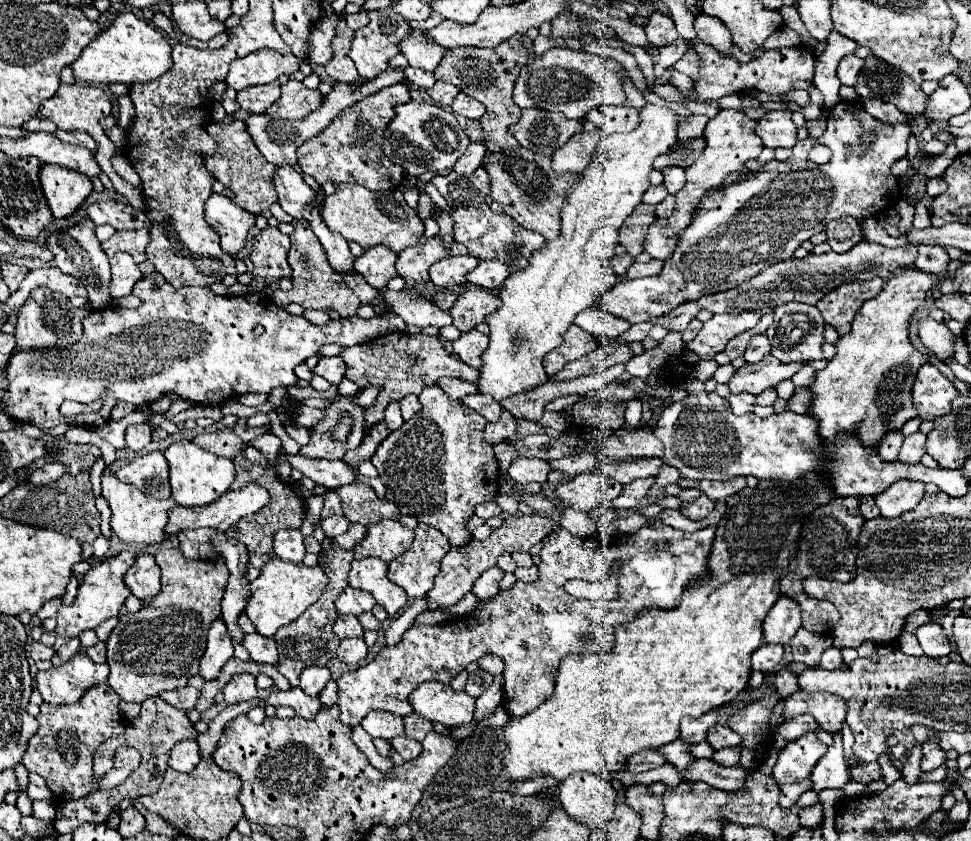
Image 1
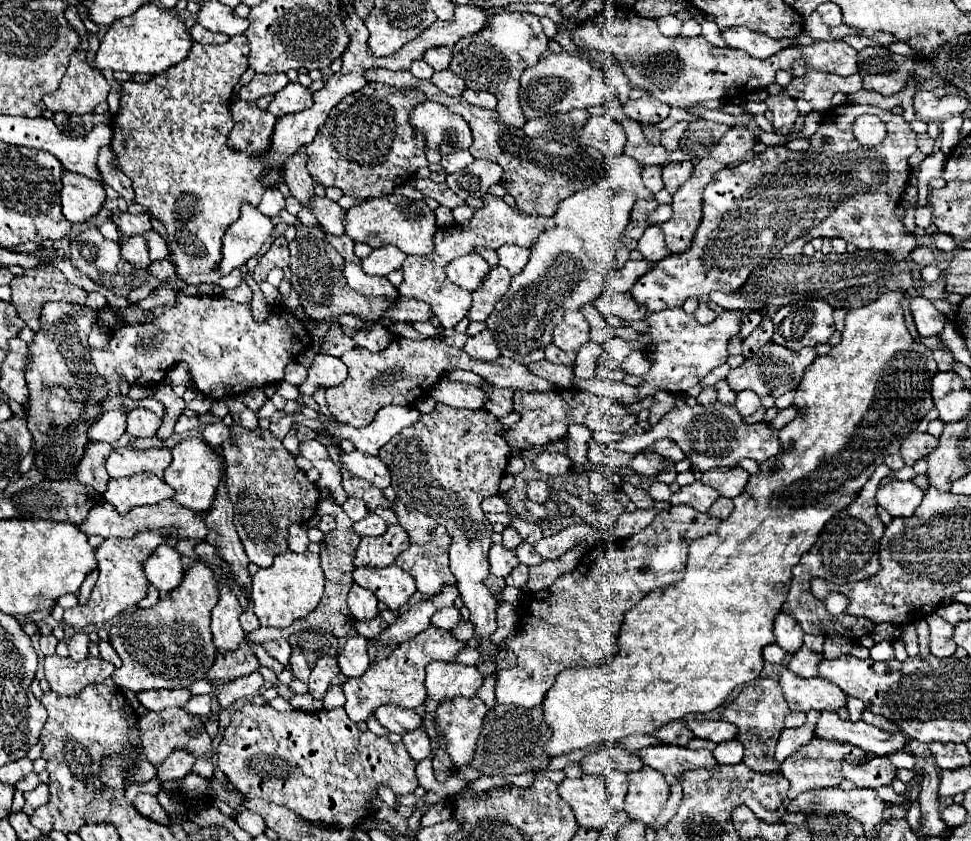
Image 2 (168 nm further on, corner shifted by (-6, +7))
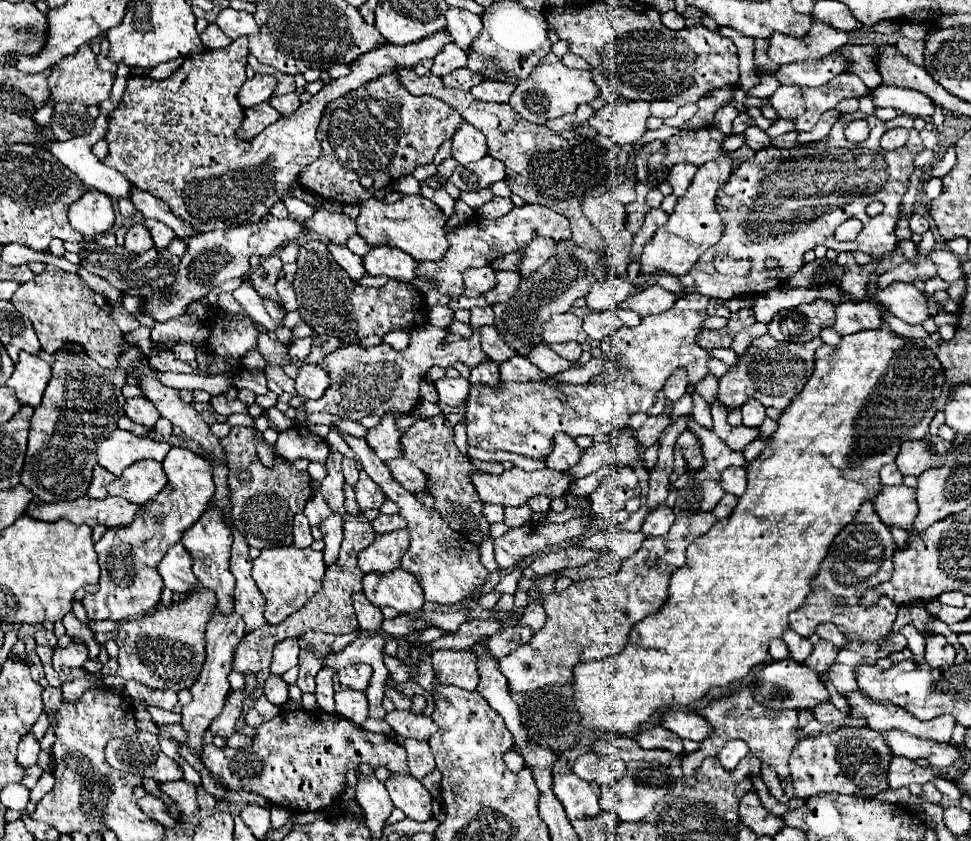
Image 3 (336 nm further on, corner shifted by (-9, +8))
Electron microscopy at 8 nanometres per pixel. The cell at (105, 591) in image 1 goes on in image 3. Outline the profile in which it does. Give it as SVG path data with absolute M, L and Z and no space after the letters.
M174 446L162 460L162 468L166 472L168 484L160 492L160 496L142 504L136 512L136 520L130 526L106 530L106 534L96 542L98 564L102 568L100 590L96 594L86 594L82 600L82 606L86 608L90 620L120 622L126 618L140 618L152 614L160 604L160 594L164 588L162 578L156 570L160 560L164 558L164 552L172 544L180 542L184 530L200 518L200 514L208 506L208 500L212 500L214 496L212 464L202 456L186 448Z

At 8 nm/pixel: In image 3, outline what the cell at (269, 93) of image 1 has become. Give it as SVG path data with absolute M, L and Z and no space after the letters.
M256 74L254 78L246 80L244 86L238 92L238 102L242 108L252 108L256 104L262 104L270 100L272 92L276 88L276 78L268 74Z

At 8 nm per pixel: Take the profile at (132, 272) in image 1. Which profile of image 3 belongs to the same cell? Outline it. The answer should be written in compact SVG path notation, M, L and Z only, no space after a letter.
M132 226L126 232L126 244L124 244L130 252L144 252L154 248L152 236L144 226Z

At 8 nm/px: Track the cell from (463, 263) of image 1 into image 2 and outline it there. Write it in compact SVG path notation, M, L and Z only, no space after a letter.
M467 253L463 257L457 257L455 261L451 261L447 267L445 267L445 273L447 277L467 289L467 291L473 291L477 289L477 285L483 281L483 275L491 269L491 265L477 253Z

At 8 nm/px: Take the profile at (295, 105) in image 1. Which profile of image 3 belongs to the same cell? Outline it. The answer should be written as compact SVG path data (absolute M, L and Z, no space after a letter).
M290 92L290 94L282 94L282 96L272 96L270 98L270 104L282 114L282 116L288 116L292 112L298 110L300 106L300 98L296 92Z

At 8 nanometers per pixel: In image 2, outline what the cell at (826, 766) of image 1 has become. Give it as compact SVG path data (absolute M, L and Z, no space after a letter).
M877 757L863 765L851 765L849 761L841 761L843 777L853 781L855 787L871 787L877 789L879 785L889 785L895 779L897 767L889 763L885 757Z

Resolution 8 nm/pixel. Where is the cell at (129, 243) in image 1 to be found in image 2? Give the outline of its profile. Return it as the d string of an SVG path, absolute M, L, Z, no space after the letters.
M149 229L147 233L143 233L145 241L147 241L147 247L149 247L149 255L151 255L151 261L157 261L157 259L165 259L169 255L169 249L167 249L167 243L165 239L155 231L155 229Z

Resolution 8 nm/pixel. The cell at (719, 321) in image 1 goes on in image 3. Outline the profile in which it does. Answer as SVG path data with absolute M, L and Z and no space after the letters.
M688 292L686 296L680 296L678 304L670 308L668 312L654 314L642 318L638 326L622 326L612 336L608 336L602 342L602 356L606 360L606 370L586 382L586 384L566 384L560 382L558 386L548 386L546 382L508 382L500 384L500 388L490 386L472 386L468 394L468 410L466 410L466 432L468 432L468 444L478 446L484 450L506 450L514 454L522 454L528 458L546 458L548 452L552 452L552 436L554 432L566 432L568 436L596 436L596 434L608 434L612 428L620 428L620 424L628 424L630 414L634 412L646 412L654 402L656 394L662 390L664 382L670 378L670 374L678 368L686 368L690 374L690 384L696 384L708 374L708 350L702 350L696 344L696 336L702 330L702 320L706 318L706 310L702 308L702 294Z

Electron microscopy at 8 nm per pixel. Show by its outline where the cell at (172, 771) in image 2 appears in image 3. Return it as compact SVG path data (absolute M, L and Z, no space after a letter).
M138 730L130 736L124 736L124 738L112 738L106 746L106 762L120 772L132 772L142 778L152 778L156 782L182 780L182 768L172 758L168 758L166 754L160 752L158 736L144 732L144 730Z

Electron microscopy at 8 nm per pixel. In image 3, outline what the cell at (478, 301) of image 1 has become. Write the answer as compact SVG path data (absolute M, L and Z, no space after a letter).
M496 270L496 278L498 278L498 284L490 292L484 294L490 304L510 300L516 294L518 284L522 280L522 276L518 272L508 272L508 270Z

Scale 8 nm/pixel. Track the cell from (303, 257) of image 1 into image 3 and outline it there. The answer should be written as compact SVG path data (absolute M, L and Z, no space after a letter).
M320 240L300 246L298 272L294 292L300 302L300 318L316 332L336 336L342 342L358 342L364 336L384 336L392 330L412 330L428 322L428 306L420 290L410 282L390 280L380 288L360 288L338 264L328 256L326 244Z

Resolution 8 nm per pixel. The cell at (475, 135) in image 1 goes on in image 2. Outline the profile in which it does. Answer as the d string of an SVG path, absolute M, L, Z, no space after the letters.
M369 69L369 71L365 71L365 79L367 81L381 81L381 83L387 83L387 85L393 85L393 87L413 87L413 89L419 89L419 91L423 91L427 95L429 101L437 101L437 103L445 105L449 111L459 113L469 123L469 127L473 131L471 155L475 159L495 161L495 163L499 163L503 167L503 181L501 181L501 185L515 199L517 209L521 213L525 213L525 215L551 217L555 213L555 209L557 209L561 199L567 199L577 189L593 185L601 177L601 165L605 165L605 157L601 157L601 153L591 151L591 149L579 149L579 145L575 141L569 143L569 145L563 145L563 143L557 143L557 141L547 143L545 139L531 139L531 137L527 137L523 133L523 129L509 129L509 127L497 125L497 113L495 111L485 111L481 107L475 107L475 105L467 103L463 97L449 97L449 95L441 93L441 89L437 89L431 81L423 81L423 79L413 77L411 71L397 71L397 73L393 73L389 69Z

